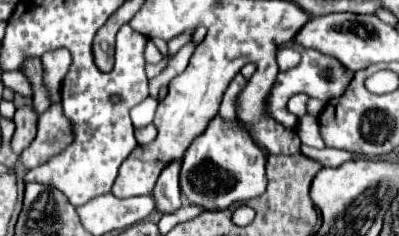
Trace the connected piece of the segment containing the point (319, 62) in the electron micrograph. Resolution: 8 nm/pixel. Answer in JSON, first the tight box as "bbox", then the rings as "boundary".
{"bbox":[268,49,354,129],"boundary":[[[302,49],[302,59],[300,63],[294,67],[294,69],[288,69],[288,71],[282,71],[278,73],[278,79],[276,79],[276,85],[272,87],[272,93],[268,97],[268,109],[270,109],[270,115],[282,123],[284,127],[288,129],[294,129],[298,125],[298,117],[292,115],[288,109],[286,109],[286,103],[292,95],[296,93],[306,93],[310,97],[321,97],[321,100],[325,103],[334,99],[334,97],[340,97],[346,87],[350,85],[354,73],[350,73],[346,67],[342,67],[342,63],[338,63],[338,59],[332,59],[330,55],[322,55],[320,51],[314,51],[314,49]]]}

